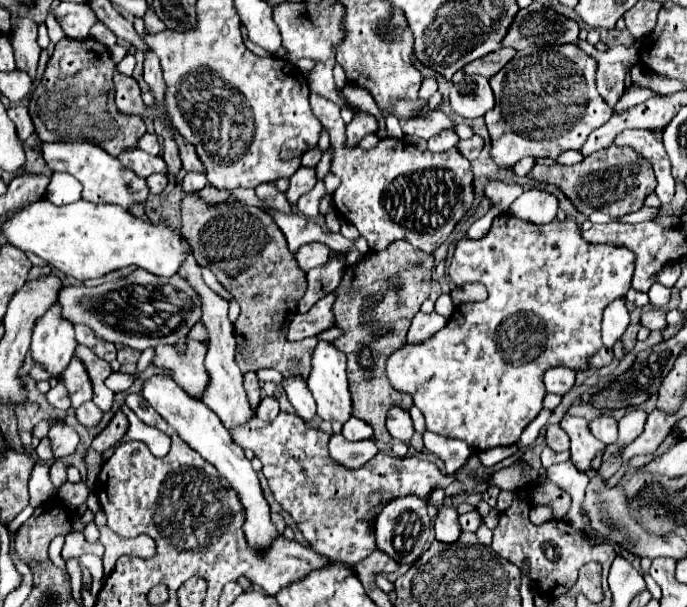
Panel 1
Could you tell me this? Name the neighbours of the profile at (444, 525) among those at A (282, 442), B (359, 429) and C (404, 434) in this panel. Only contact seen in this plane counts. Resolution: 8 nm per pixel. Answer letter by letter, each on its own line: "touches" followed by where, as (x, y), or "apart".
A: touches (432, 492)
B: apart
C: apart

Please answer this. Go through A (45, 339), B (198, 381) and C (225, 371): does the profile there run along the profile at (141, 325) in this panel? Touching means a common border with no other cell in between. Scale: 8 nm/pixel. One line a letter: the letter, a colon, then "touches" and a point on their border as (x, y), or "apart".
A: touches (61, 315)
B: touches (164, 344)
C: touches (195, 291)

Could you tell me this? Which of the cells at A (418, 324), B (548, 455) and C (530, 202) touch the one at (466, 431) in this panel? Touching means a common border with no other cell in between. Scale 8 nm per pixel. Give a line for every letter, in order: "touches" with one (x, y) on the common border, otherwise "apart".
A: touches (429, 336)
B: apart
C: touches (529, 220)

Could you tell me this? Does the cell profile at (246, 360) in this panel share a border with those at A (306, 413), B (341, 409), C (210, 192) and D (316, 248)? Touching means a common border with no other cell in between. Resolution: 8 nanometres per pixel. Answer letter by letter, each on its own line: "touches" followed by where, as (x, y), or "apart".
A: touches (296, 374)
B: touches (311, 360)
C: touches (210, 203)
D: touches (297, 264)

